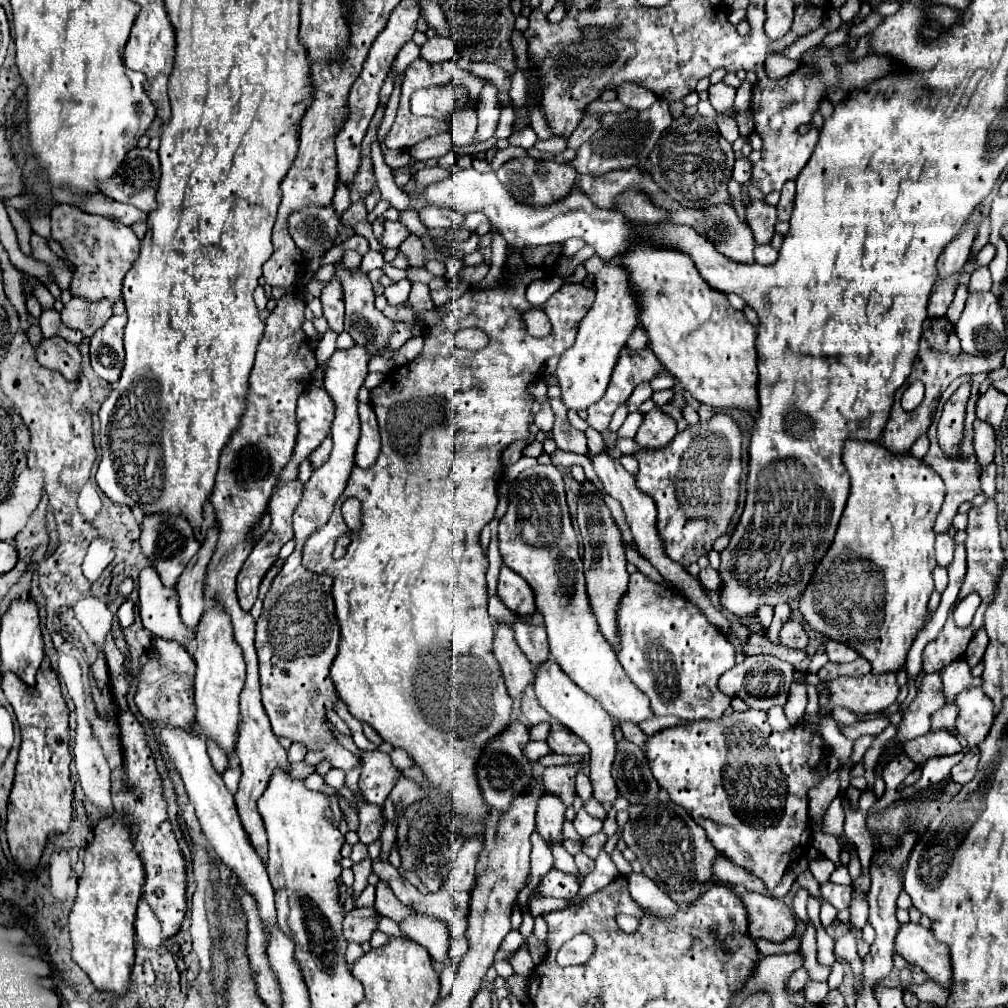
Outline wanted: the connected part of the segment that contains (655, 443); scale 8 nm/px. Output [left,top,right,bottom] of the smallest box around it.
[634,406,676,450]

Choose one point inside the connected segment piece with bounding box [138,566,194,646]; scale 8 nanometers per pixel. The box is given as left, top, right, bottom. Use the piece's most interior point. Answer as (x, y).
(158, 607)

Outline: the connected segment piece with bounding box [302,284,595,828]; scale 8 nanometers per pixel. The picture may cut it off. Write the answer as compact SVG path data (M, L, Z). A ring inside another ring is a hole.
M565 284L556 291L545 304L540 308L546 312L546 316L552 322L552 330L548 336L544 338L534 338L526 332L520 314L528 308L532 308L532 304L528 304L524 300L524 290L502 290L502 286L494 288L494 290L478 290L472 292L472 296L462 296L446 306L440 308L440 312L444 312L444 320L436 326L424 326L424 354L420 358L416 358L414 362L396 368L396 372L390 374L390 384L384 382L374 388L370 392L370 404L376 412L378 418L378 426L380 426L380 436L382 436L382 450L380 456L376 460L374 466L362 470L362 468L354 468L354 472L350 474L348 486L344 490L344 498L358 498L362 502L362 530L360 532L352 532L350 534L350 544L346 548L346 556L336 560L332 556L334 552L334 540L338 540L338 536L346 534L346 524L342 520L340 514L340 504L334 506L334 512L330 516L330 520L318 528L318 532L312 532L302 548L302 566L312 570L316 568L318 574L332 574L334 576L334 588L332 588L332 596L334 596L334 604L336 604L336 616L340 622L340 648L338 648L338 656L330 668L330 678L336 684L336 692L340 696L340 700L348 706L350 714L366 724L370 724L378 736L392 744L394 748L402 748L410 754L410 758L414 760L416 766L420 766L420 770L426 776L426 782L432 790L436 790L442 798L444 798L444 806L450 812L456 812L462 820L470 822L470 824L480 824L482 828L488 824L488 810L484 804L484 796L478 784L478 760L486 748L486 744L492 740L492 736L500 736L506 730L506 724L510 724L512 720L512 698L506 692L504 680L502 680L502 670L500 664L494 660L492 656L492 638L494 638L494 624L488 616L486 604L488 604L488 588L486 588L486 568L488 568L488 560L484 556L484 550L480 548L480 532L482 528L492 520L496 504L498 504L498 482L502 480L502 450L512 444L514 440L526 440L530 430L528 424L532 422L530 412L532 412L532 396L528 392L528 384L532 380L538 380L542 376L542 368L546 364L546 360L550 356L560 356L566 348L570 348L570 344L574 344L574 336L578 330L578 322L582 320L582 316L590 310L595 300L595 291L586 287L583 284ZM468 326L478 326L480 330L484 330L490 336L490 344L480 350L480 352L470 352L464 358L464 366L458 366L458 362L462 362L462 358L450 358L456 350L454 346L454 334L460 328L468 328Z

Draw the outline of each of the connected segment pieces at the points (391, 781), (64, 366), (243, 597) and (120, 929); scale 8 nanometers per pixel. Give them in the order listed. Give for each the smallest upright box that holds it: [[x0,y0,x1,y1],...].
[[330,724,400,808],[36,338,82,382],[238,480,302,610],[68,820,144,996]]

